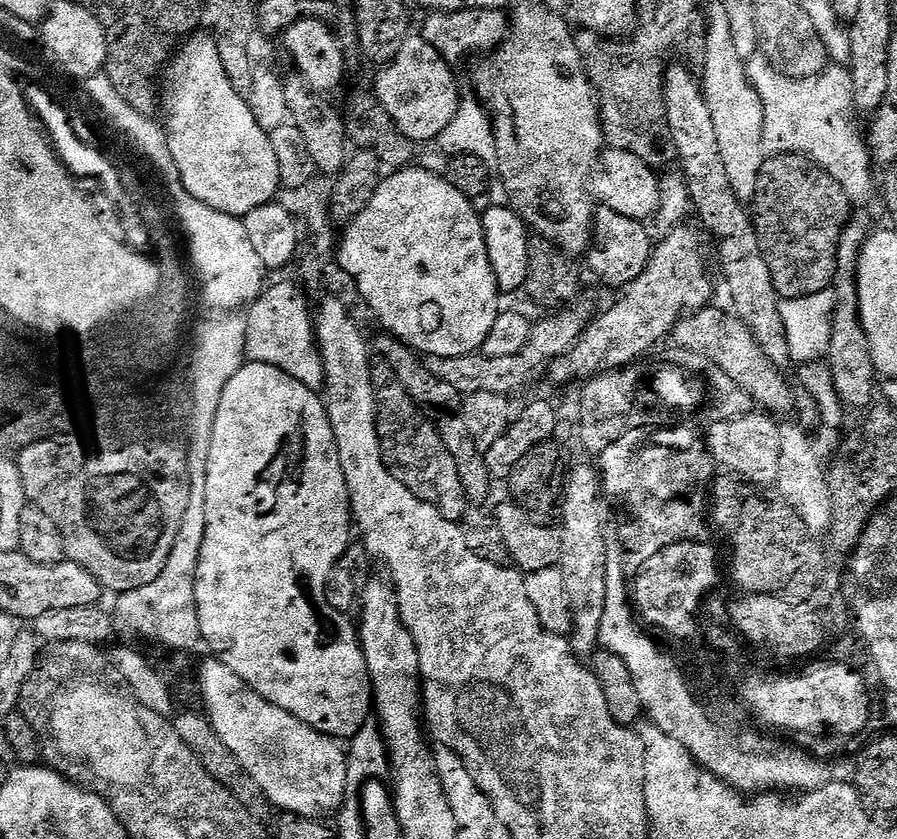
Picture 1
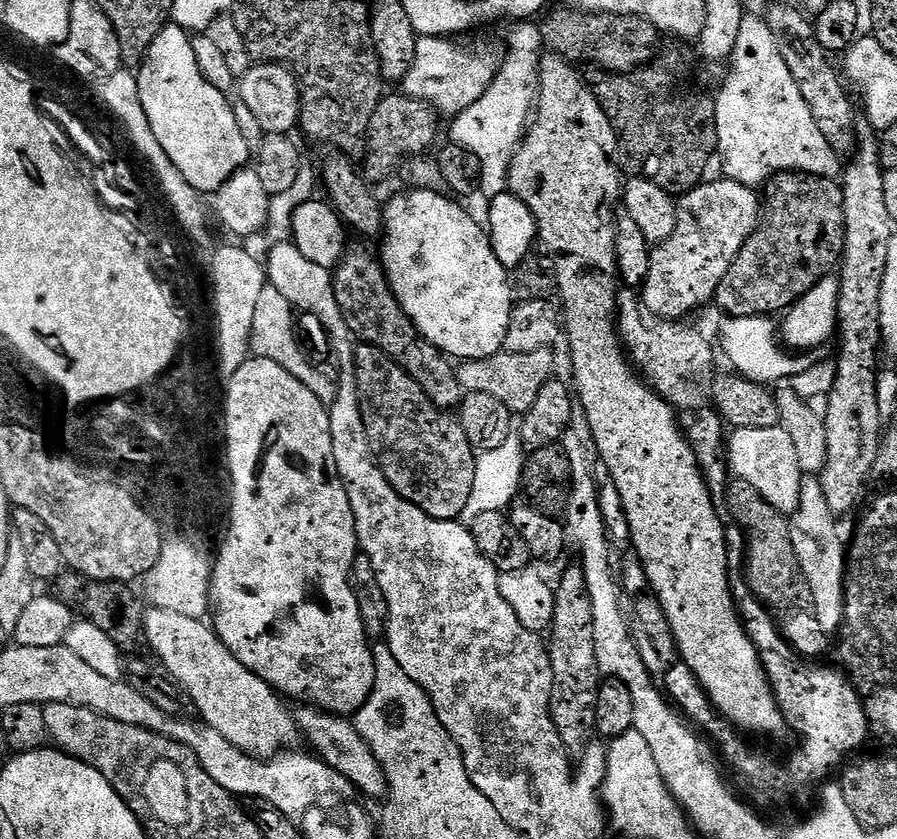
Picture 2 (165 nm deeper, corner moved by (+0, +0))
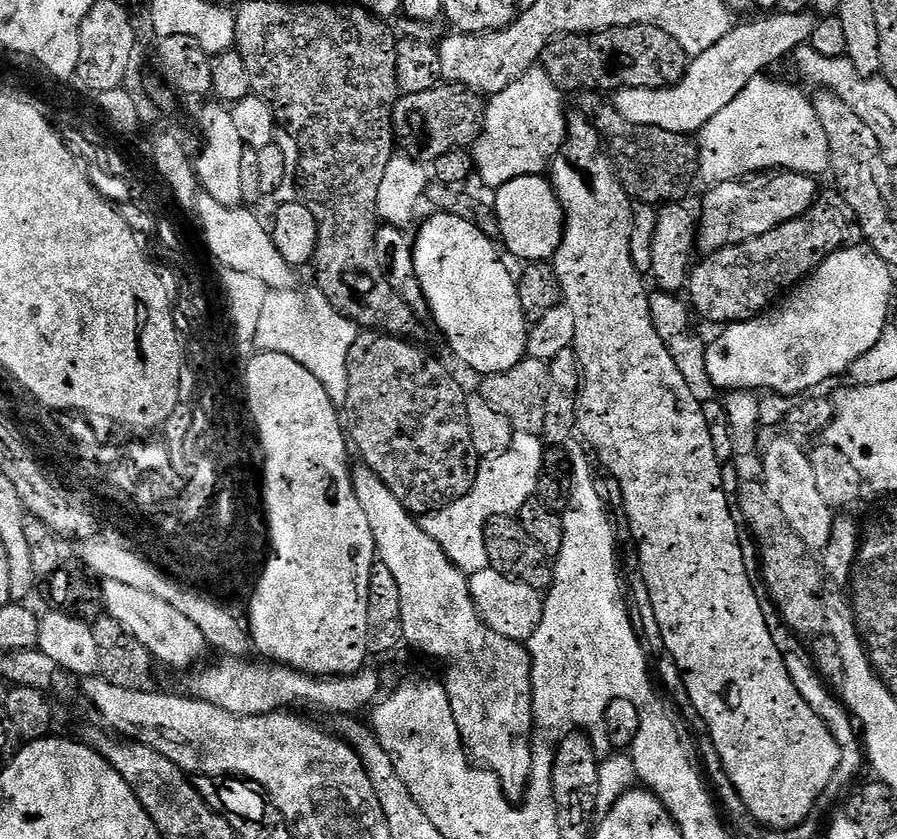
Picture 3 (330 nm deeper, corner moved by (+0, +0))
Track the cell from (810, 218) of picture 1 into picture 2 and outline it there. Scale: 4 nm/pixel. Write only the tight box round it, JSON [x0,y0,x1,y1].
[714,172,844,317]

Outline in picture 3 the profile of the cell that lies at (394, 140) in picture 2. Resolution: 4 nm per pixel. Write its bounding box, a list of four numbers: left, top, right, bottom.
[392,82,485,162]

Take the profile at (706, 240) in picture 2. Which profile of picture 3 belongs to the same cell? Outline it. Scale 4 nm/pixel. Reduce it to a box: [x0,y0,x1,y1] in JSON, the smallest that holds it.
[698,170,818,254]

